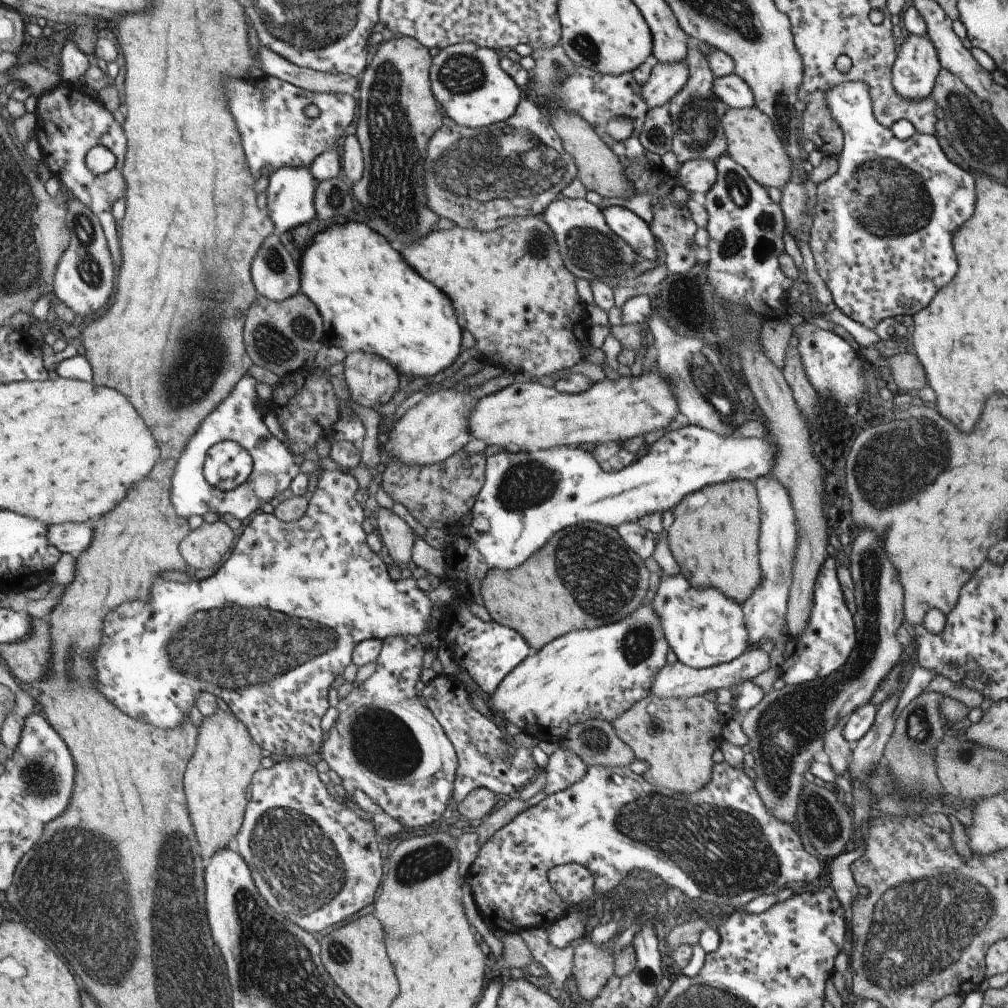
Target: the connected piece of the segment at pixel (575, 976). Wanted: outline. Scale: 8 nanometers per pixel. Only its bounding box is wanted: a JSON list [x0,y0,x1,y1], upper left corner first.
[569,936,614,1002]

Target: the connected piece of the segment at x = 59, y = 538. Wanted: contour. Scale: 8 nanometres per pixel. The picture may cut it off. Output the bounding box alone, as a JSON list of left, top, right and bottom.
[49,524,93,557]

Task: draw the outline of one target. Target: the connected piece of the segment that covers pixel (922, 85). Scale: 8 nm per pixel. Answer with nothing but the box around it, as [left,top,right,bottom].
[891,34,939,103]

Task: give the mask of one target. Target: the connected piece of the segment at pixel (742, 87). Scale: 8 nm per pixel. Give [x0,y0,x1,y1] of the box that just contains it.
[713,74,753,109]

